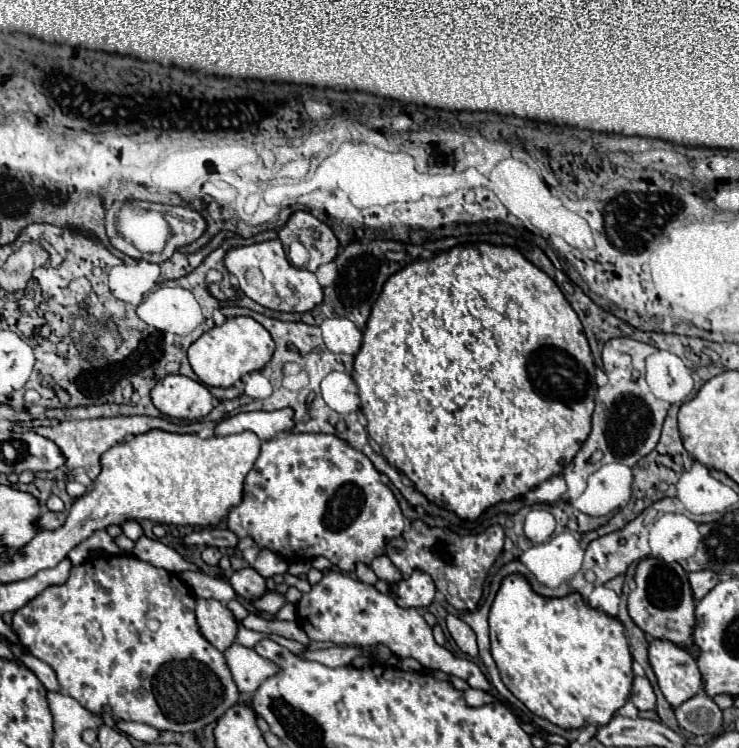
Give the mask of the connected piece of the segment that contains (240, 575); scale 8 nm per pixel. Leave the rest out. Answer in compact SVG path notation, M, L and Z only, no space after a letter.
M243 568L243 570L233 572L229 582L235 588L235 592L247 600L259 600L261 596L267 594L265 578L259 572L255 572L253 568Z

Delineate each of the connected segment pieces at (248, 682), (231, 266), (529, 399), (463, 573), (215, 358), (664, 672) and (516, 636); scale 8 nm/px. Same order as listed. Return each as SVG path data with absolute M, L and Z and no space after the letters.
M241 644L229 646L225 650L225 660L231 668L239 692L249 692L249 694L253 694L263 684L263 680L275 676L281 670L275 662L259 656L255 650L245 648Z
M267 240L251 246L241 246L225 256L227 270L239 280L239 290L257 304L277 312L311 312L323 302L323 288L309 270L299 270L289 264L279 240Z
M491 244L457 246L449 252L437 254L429 262L417 260L399 274L393 274L371 310L351 376L359 388L361 412L367 418L367 434L379 444L383 458L399 472L403 472L413 482L415 490L421 492L431 504L455 512L461 520L477 520L487 508L503 500L521 498L541 482L561 474L591 432L591 414L597 392L595 364L583 334L583 326L575 310L561 294L559 286L545 272L525 260L523 254L515 248Z
M415 520L411 522L407 534L387 542L387 556L403 576L413 574L415 570L429 574L437 590L453 608L461 612L473 612L483 596L483 584L489 568L503 550L503 540L505 534L501 526L491 526L477 536L457 536L445 528L429 528L421 520Z
M237 316L227 318L225 324L211 328L197 342L193 342L189 346L189 364L199 382L203 382L205 386L231 388L241 380L243 374L263 370L273 356L273 348L275 344L271 340L271 334L259 322L247 316Z
M655 640L649 646L649 662L667 702L677 708L701 690L701 674L695 660L671 642Z
M519 574L503 580L491 612L491 654L499 668L503 684L511 694L521 700L529 712L563 730L577 730L585 726L605 726L615 718L617 710L627 704L633 686L633 658L623 632L623 624L599 610L591 610L579 594L567 598L543 598L537 596L527 580Z

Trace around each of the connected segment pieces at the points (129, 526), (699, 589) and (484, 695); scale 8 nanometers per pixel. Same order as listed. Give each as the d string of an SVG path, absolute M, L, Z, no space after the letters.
M129 520L129 522L125 522L125 524L123 524L123 534L125 534L129 540L137 542L137 540L143 536L143 528L141 528L141 524L139 524L139 522Z
M699 570L689 574L689 584L691 584L691 592L695 600L701 600L703 596L707 596L717 586L717 582L719 582L719 576L711 570Z
M467 688L465 700L469 706L483 706L491 702L498 702L492 694L485 692L485 690L477 690L477 688Z

